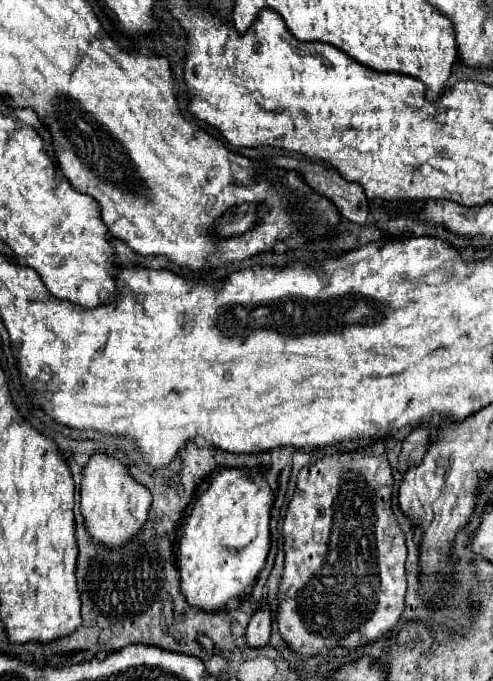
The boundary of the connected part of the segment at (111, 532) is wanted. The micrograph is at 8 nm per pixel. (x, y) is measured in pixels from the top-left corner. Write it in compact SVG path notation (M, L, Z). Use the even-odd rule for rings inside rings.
M93 455L83 473L83 517L89 537L97 547L121 549L129 541L135 541L143 531L151 507L151 493L141 483L133 481L127 469L105 455Z

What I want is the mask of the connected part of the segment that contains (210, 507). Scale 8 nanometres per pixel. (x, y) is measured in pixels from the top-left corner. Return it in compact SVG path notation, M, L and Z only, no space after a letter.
M219 469L213 473L209 489L193 503L193 511L183 527L183 537L179 541L177 567L181 575L181 593L191 607L201 611L219 611L233 599L239 599L257 579L259 571L265 567L269 553L269 519L271 519L273 493L261 473L251 473L249 469Z

